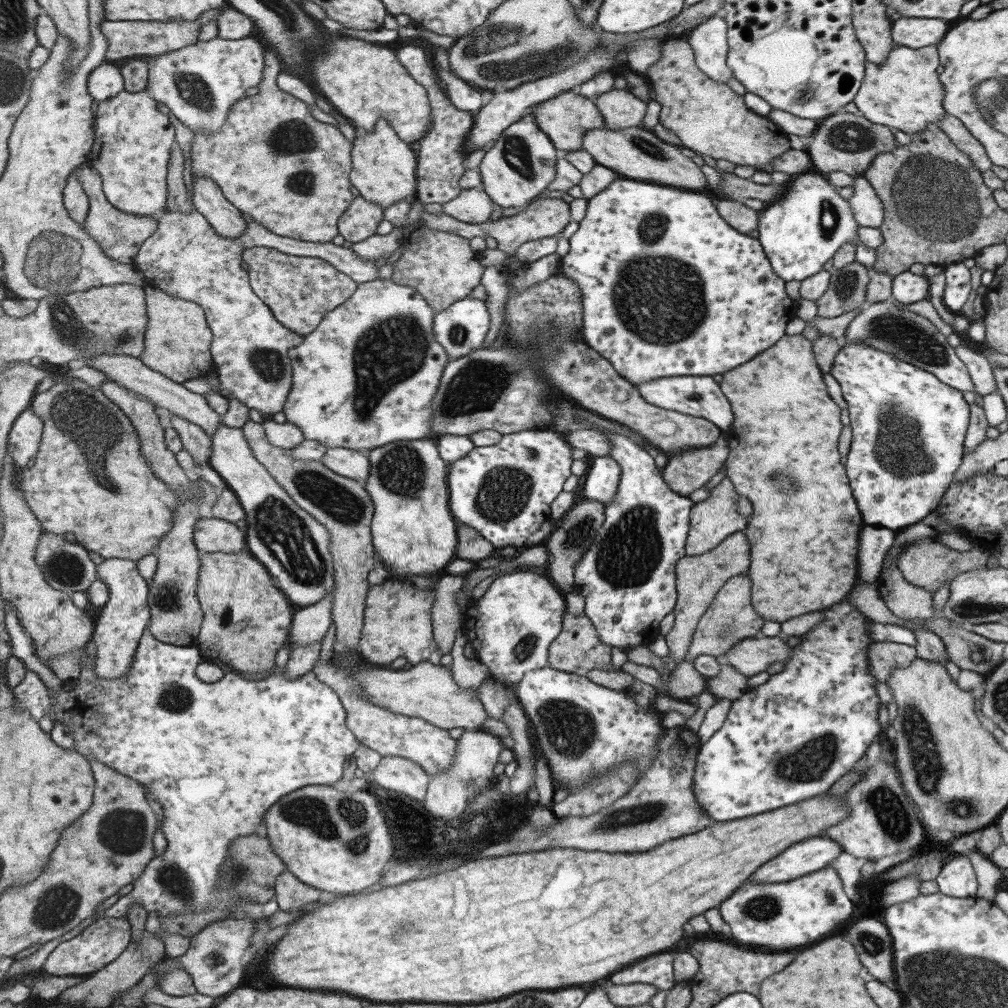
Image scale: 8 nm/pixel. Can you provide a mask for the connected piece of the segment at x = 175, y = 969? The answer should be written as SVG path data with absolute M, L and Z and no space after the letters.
M165 955L162 960L149 967L146 973L149 972L159 978L159 990L169 996L187 996L196 993L191 977L179 967L174 958Z

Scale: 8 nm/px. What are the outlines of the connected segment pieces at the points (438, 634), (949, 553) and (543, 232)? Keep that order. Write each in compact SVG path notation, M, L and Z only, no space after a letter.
M446 574L438 579L437 588L434 589L434 601L431 609L432 635L438 652L447 654L452 649L455 633L463 614L455 603L455 595L462 588L464 574Z
M936 538L918 540L905 547L904 551L897 560L896 568L901 571L903 578L909 584L924 588L933 594L941 584L952 581L958 574L985 567L989 556L989 552L977 544L973 544L967 552L956 552L941 544Z
M560 198L549 199L537 199L537 201L531 200L527 206L523 209L519 209L519 212L509 218L500 217L495 222L488 219L486 222L480 224L467 224L461 223L446 214L429 214L422 211L420 223L427 225L440 231L449 231L455 233L457 236L470 239L479 236L479 238L493 238L495 240L497 250L501 250L505 255L513 255L517 250L517 247L524 242L549 238L561 233L563 227L571 221L569 214L568 204L562 201Z

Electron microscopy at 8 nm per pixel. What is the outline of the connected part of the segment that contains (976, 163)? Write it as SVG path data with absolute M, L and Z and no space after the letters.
M945 113L944 117L938 120L937 125L947 135L947 138L954 143L955 148L970 158L973 166L979 172L985 172L991 168L992 162L986 155L983 146L969 134L969 131L958 118Z

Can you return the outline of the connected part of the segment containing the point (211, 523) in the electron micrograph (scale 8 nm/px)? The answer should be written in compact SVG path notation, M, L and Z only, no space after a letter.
M213 517L199 518L194 524L192 539L198 551L233 554L243 548L244 533L233 522Z

